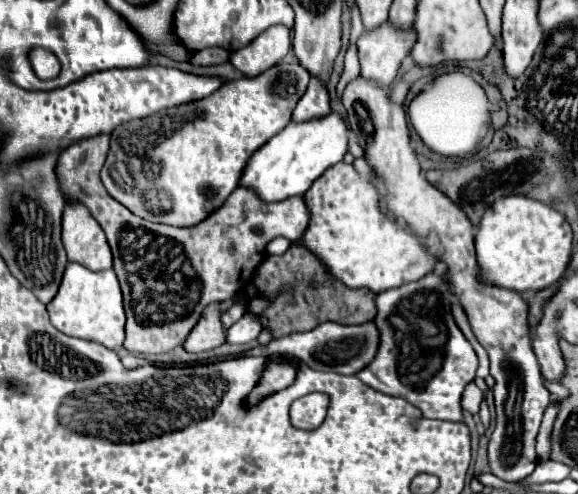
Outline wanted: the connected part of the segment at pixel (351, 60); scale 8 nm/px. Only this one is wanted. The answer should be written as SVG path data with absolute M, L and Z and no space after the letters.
M350 44L344 57L344 71L337 84L337 96L342 97L342 92L350 80L360 74L360 64L356 44Z

